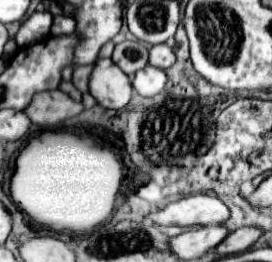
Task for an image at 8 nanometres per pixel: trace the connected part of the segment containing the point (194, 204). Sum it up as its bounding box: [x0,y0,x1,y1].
[150,195,230,225]

